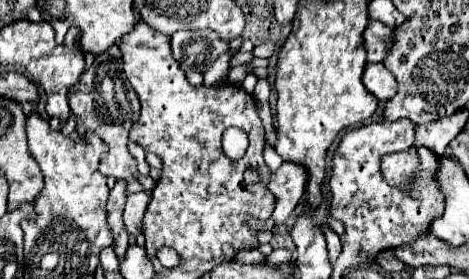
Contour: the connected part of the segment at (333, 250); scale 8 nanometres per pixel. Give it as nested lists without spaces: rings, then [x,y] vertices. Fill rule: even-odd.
[[[325,229],[325,237],[327,237],[328,257],[333,263],[339,257],[339,253],[341,253],[341,241],[339,241],[339,235],[333,233],[331,229]]]

